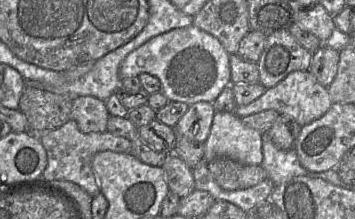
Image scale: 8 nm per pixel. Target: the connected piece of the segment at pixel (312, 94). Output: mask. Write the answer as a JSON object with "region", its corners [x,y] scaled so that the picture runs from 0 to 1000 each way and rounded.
{"region":[[[870,320],[820,329],[772,397],[755,402],[738,438],[690,484],[668,484],[659,521],[676,539],[744,502],[775,502],[789,525],[825,539],[845,575],[865,571],[910,530],[932,489],[924,406],[904,388]]]}

